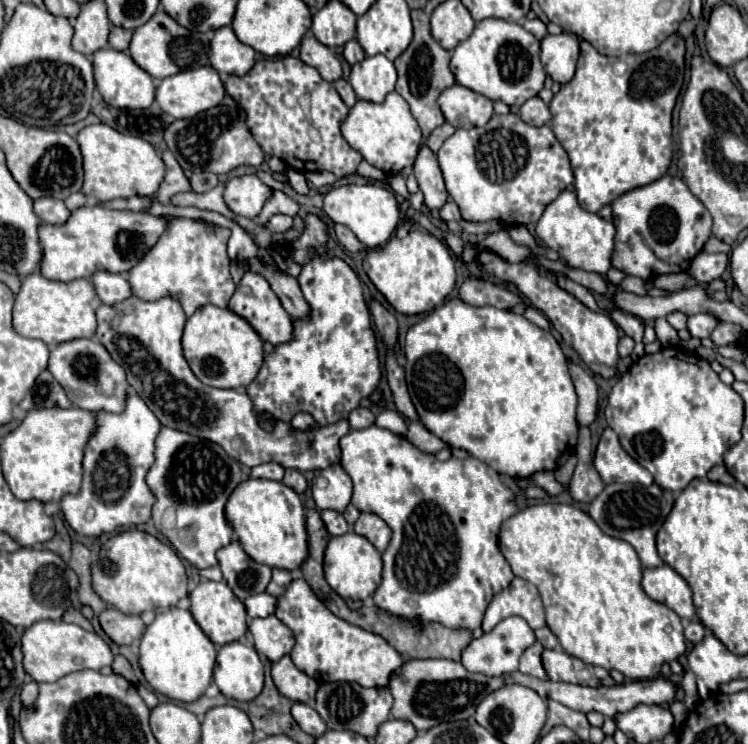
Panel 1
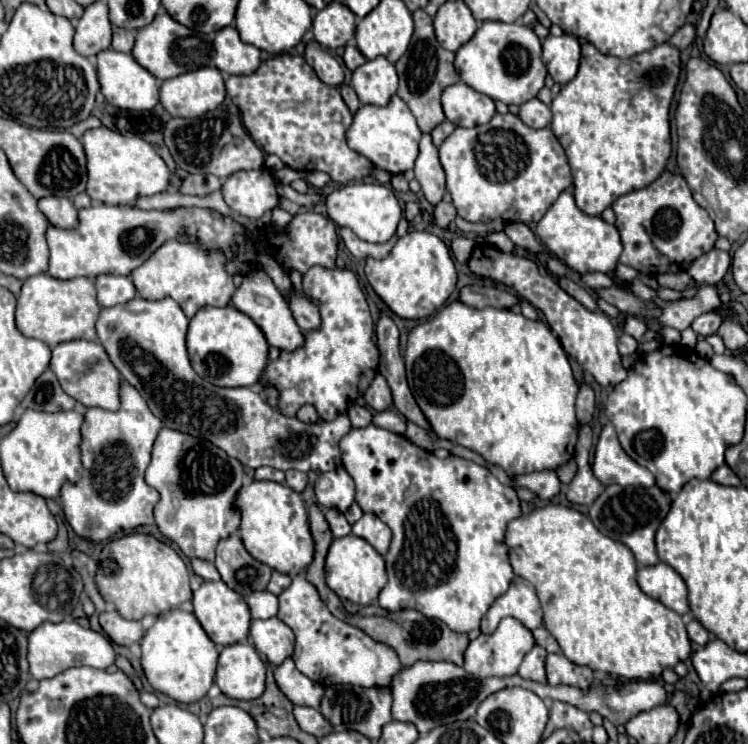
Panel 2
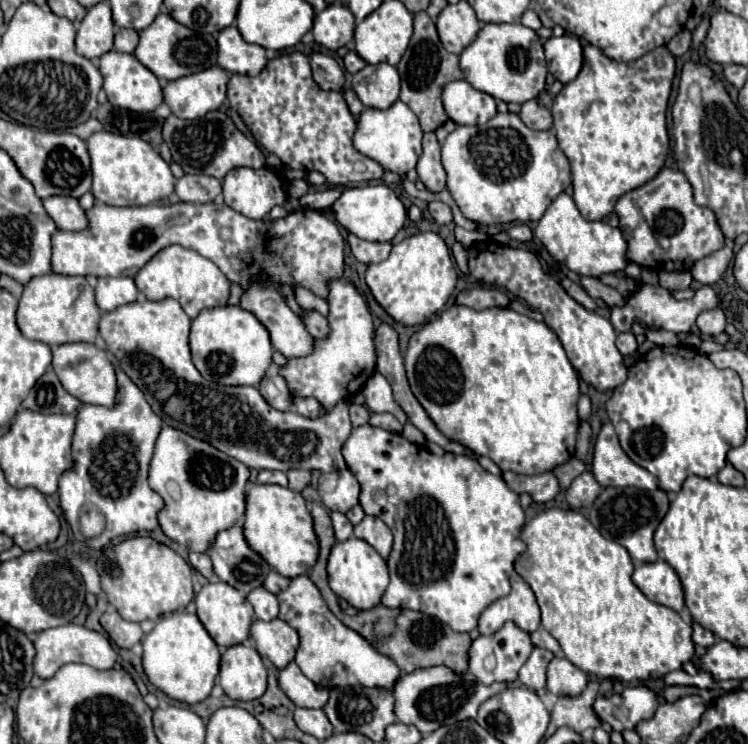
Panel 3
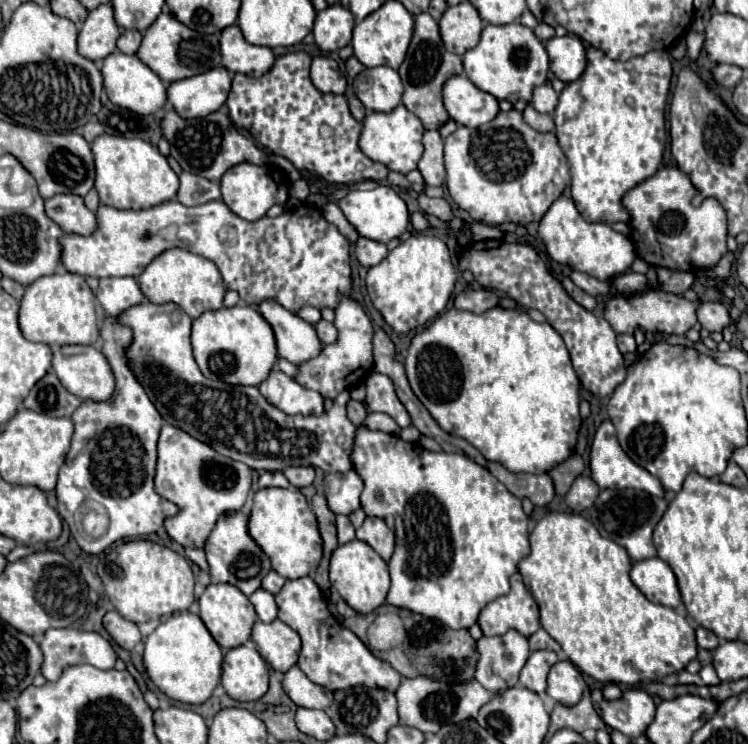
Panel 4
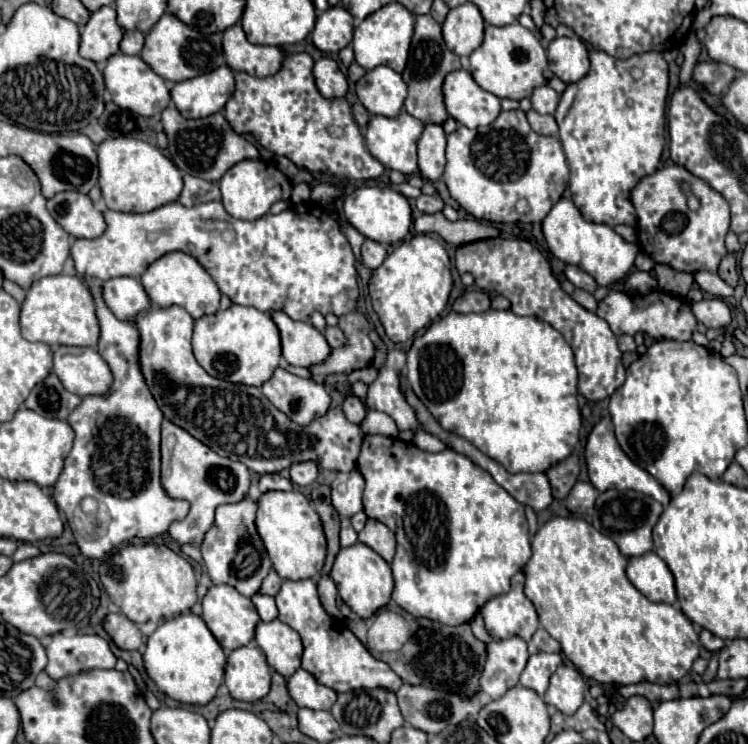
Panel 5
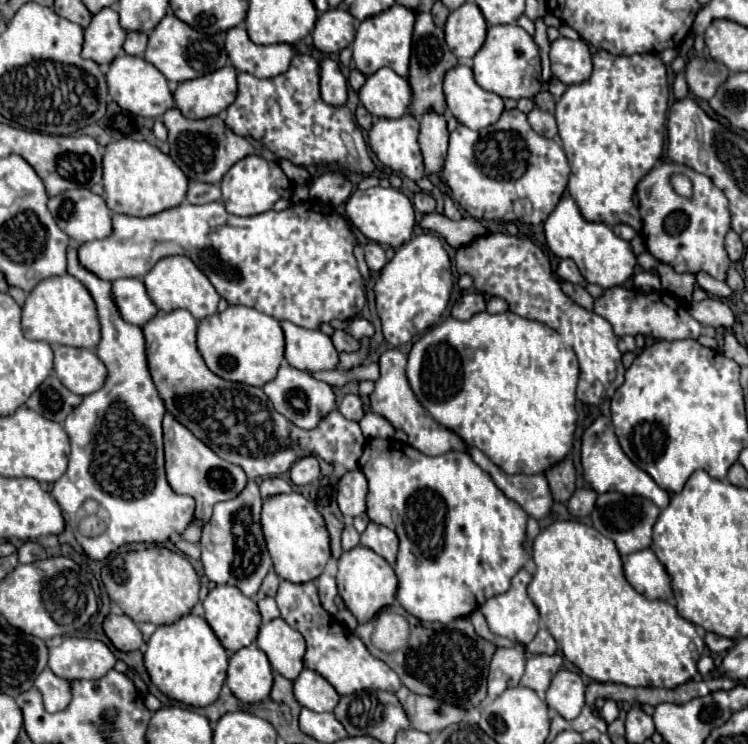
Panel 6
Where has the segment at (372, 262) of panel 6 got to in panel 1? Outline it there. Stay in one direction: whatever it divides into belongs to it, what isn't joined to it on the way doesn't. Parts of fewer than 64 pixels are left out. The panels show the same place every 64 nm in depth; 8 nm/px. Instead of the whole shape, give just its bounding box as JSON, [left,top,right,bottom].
[334,224,362,252]

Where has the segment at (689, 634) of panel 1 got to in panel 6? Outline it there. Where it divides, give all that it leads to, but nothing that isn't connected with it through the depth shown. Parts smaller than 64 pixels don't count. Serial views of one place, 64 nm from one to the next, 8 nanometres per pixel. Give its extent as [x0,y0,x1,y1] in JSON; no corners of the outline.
[704,632,732,654]

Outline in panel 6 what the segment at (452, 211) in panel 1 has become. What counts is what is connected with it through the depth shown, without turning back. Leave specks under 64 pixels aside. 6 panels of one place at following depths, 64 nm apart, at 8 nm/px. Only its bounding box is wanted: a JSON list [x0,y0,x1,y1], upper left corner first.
[414,194,436,214]

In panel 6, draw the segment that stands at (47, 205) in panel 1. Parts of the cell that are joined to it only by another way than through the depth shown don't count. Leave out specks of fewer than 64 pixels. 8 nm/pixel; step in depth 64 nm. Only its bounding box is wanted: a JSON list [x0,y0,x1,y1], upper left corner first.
[48,188,112,242]

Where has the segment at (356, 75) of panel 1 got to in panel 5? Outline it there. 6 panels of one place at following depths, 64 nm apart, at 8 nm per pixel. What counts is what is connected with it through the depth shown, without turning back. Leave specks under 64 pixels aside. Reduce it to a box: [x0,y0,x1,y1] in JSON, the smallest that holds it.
[356,66,406,116]

